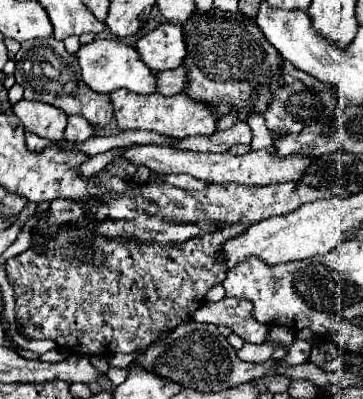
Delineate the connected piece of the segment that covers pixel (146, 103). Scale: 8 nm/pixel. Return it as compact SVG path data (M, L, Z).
M114 91L110 93L110 101L114 107L114 117L118 121L120 131L130 131L130 127L138 127L144 131L156 131L168 137L190 137L190 135L210 135L216 131L216 117L208 111L208 107L190 101L184 93L162 97L158 93L152 95L134 95L130 91Z

